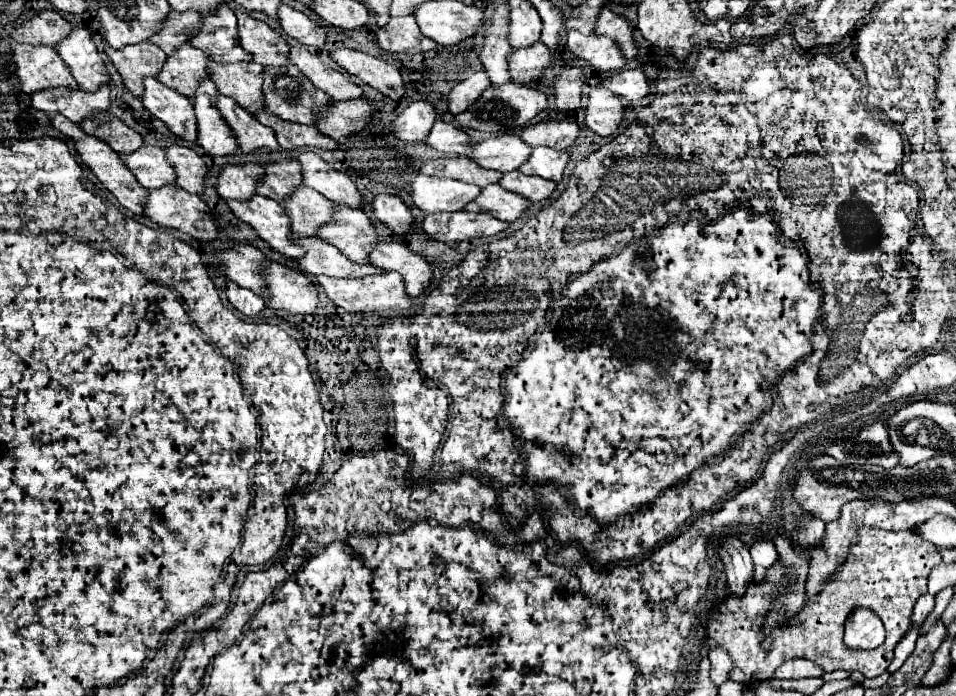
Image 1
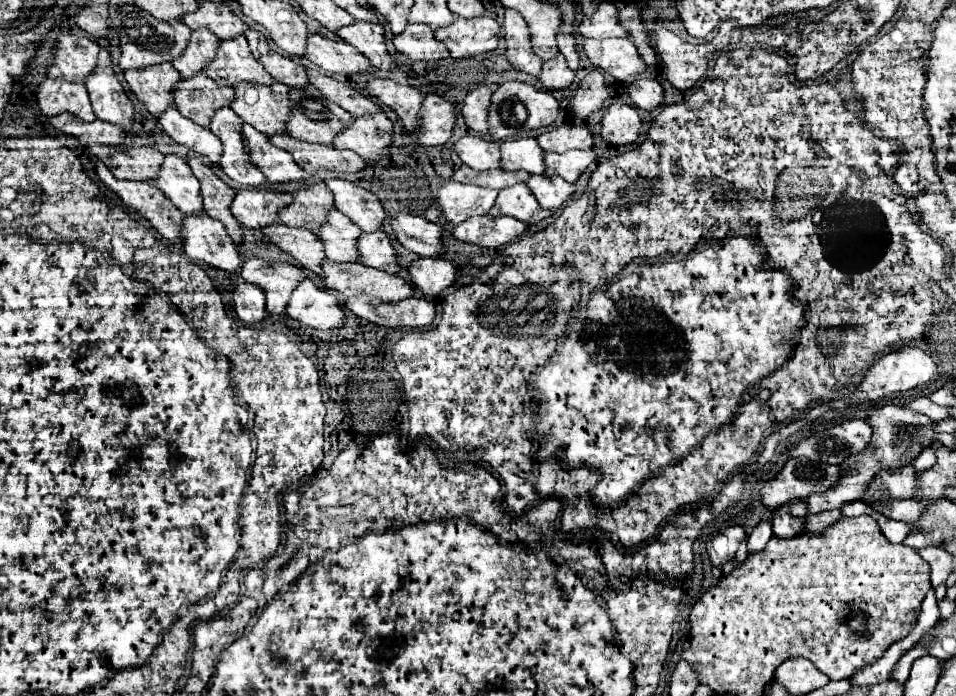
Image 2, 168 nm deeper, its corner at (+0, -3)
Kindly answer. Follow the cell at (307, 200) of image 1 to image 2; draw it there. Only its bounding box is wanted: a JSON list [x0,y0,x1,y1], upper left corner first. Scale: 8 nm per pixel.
[316,210,362,262]

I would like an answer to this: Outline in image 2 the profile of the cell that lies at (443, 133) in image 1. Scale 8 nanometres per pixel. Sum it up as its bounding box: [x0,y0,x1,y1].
[454,136,500,170]

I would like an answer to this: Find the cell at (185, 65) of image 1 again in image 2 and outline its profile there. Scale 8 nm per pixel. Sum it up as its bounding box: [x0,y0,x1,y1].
[174,72,234,128]

